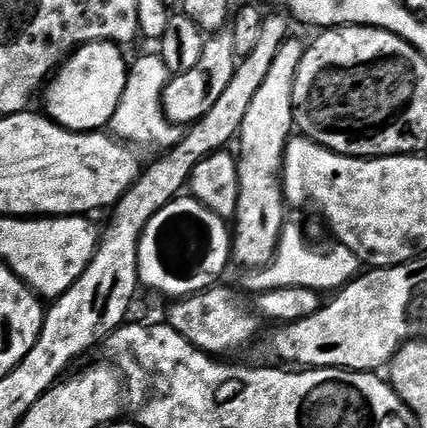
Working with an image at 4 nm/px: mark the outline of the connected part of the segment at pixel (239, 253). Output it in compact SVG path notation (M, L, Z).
M296 37L286 39L279 53L275 53L275 61L271 61L267 78L264 79L263 85L259 85L251 106L247 109L247 117L243 117L239 136L241 155L239 154L237 165L241 192L231 238L232 258L249 267L245 269L260 269L270 263L273 254L277 252L281 232L287 226L285 220L287 204L283 190L285 146L295 131L293 121L295 77L299 73L299 61L303 61L305 56L305 48L306 44L300 43Z

